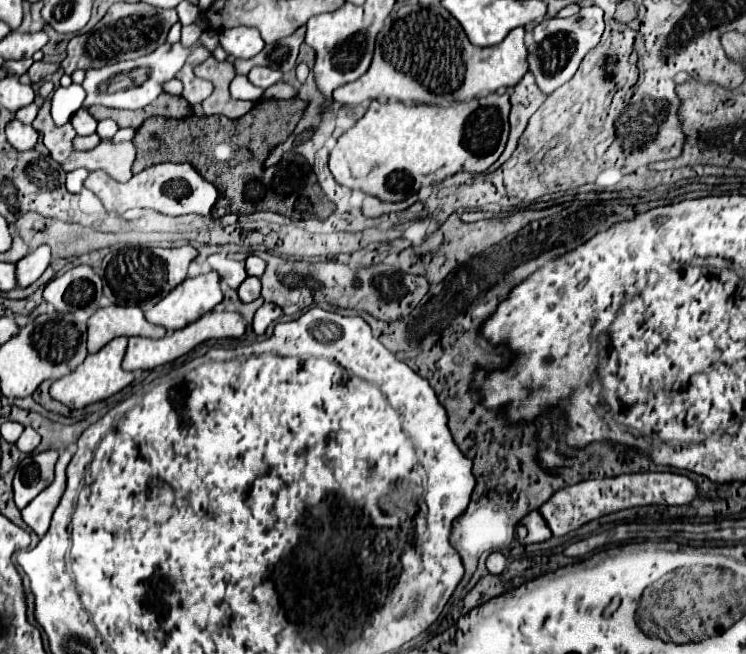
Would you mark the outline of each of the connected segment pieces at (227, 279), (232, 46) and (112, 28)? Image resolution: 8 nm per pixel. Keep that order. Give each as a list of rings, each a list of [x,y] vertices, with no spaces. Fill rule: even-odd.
[[[223,255],[209,257],[209,263],[221,275],[221,281],[227,283],[231,289],[237,289],[245,281],[245,277],[247,277],[243,263],[233,261],[233,259],[227,259]]]
[[[233,27],[233,29],[223,29],[219,33],[219,41],[225,47],[225,51],[233,57],[249,59],[255,57],[263,47],[263,39],[257,29],[253,27]]]
[[[143,1],[137,3],[115,3],[109,7],[109,11],[105,13],[105,17],[89,31],[89,33],[81,33],[75,35],[69,45],[67,45],[67,56],[60,64],[52,63],[33,63],[31,69],[27,71],[27,75],[31,77],[31,81],[41,81],[45,75],[53,73],[55,69],[60,67],[65,74],[71,75],[71,71],[75,69],[85,69],[85,67],[101,67],[105,63],[115,63],[115,61],[127,61],[127,59],[135,59],[141,57],[145,53],[155,51],[159,45],[165,43],[167,31],[169,27],[177,23],[177,13],[175,9],[161,9]]]

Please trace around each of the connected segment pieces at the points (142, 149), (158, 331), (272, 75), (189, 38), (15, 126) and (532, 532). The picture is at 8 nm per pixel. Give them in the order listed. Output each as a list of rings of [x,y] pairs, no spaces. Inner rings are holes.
[[[269,99],[257,103],[247,115],[239,119],[227,119],[219,115],[189,115],[183,119],[149,117],[137,129],[137,135],[133,139],[137,147],[133,173],[139,173],[145,167],[165,161],[191,163],[219,191],[219,199],[213,209],[213,219],[225,213],[243,211],[275,211],[291,219],[329,215],[331,207],[327,205],[325,195],[321,195],[321,187],[317,187],[317,177],[313,175],[311,167],[303,167],[303,177],[277,177],[273,169],[265,169],[263,165],[269,153],[279,143],[287,141],[287,137],[293,133],[297,121],[301,119],[303,107],[305,103],[301,99]],[[233,203],[239,203],[239,209],[233,211]]]
[[[109,305],[103,309],[97,309],[89,319],[89,337],[87,337],[87,349],[89,353],[97,353],[103,345],[107,345],[115,337],[165,337],[165,329],[151,325],[139,307],[119,307]]]
[[[253,67],[253,69],[249,71],[247,79],[249,79],[255,87],[265,89],[265,87],[269,87],[269,85],[273,85],[273,83],[277,83],[277,81],[281,79],[281,71],[273,71],[273,69],[269,69],[269,67]]]
[[[195,23],[189,26],[183,26],[180,43],[185,47],[190,47],[197,42],[202,32],[203,31]]]
[[[15,119],[5,127],[5,135],[7,135],[7,141],[17,151],[29,151],[29,149],[33,149],[35,143],[37,143],[37,137],[39,137],[39,133],[31,125],[23,125],[23,123],[15,121]]]
[[[531,511],[531,515],[525,515],[525,519],[521,519],[517,523],[517,529],[515,529],[515,539],[523,545],[547,541],[551,535],[553,533],[547,527],[547,523],[539,511]]]

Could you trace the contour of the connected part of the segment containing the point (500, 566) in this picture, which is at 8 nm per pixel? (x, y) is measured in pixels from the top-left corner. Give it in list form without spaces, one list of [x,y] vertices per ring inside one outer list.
[[[493,551],[489,557],[487,557],[487,571],[489,573],[493,573],[493,575],[499,575],[503,569],[505,569],[505,557],[503,557],[503,553],[499,553],[499,551]]]

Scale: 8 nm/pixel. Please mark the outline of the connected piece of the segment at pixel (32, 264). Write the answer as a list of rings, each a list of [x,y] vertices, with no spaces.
[[[41,245],[35,251],[29,251],[23,259],[15,263],[15,277],[17,277],[17,287],[29,287],[33,281],[39,279],[39,275],[47,269],[51,263],[51,251],[49,247]]]

